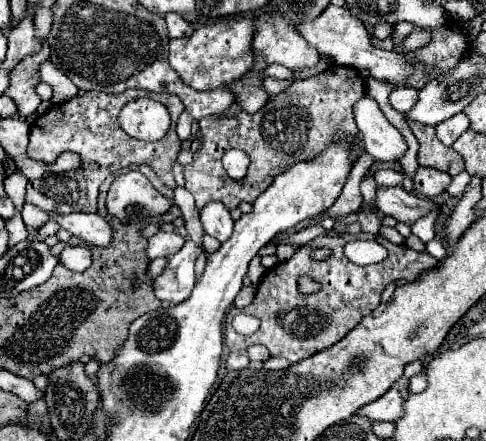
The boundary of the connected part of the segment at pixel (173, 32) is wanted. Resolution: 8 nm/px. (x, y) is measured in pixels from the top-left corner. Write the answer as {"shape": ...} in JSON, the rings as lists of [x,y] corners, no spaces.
{"shape":[[[166,14],[166,24],[168,24],[168,34],[170,38],[184,38],[184,36],[192,36],[194,34],[194,26],[188,24],[184,18],[180,18],[178,14]]]}

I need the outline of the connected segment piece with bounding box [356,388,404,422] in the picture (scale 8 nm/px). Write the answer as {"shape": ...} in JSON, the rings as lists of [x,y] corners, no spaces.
{"shape":[[[390,388],[384,396],[380,396],[378,400],[366,404],[364,408],[360,408],[356,414],[364,416],[368,420],[378,420],[378,422],[396,422],[396,418],[400,418],[400,408],[402,408],[402,396],[398,394],[396,388]]]}

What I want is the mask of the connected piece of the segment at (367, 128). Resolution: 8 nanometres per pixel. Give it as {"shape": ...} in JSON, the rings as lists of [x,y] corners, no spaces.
{"shape":[[[364,94],[352,110],[366,152],[378,162],[398,162],[408,146],[402,134],[380,112],[378,102]]]}

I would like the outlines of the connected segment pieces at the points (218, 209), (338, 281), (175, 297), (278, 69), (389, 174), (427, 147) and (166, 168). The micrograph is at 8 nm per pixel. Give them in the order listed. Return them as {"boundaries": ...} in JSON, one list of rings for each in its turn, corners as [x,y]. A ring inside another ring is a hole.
{"boundaries":[[[[210,202],[208,206],[204,206],[204,210],[200,210],[200,220],[208,236],[218,238],[220,242],[226,242],[232,236],[234,222],[226,206],[220,206],[218,202]]],[[[364,232],[358,234],[358,236],[340,236],[340,238],[316,236],[316,238],[310,240],[308,244],[300,246],[300,250],[298,250],[290,260],[284,260],[284,262],[276,264],[272,270],[268,270],[266,276],[264,276],[264,280],[262,280],[260,286],[258,286],[258,292],[256,292],[252,304],[246,306],[246,308],[242,308],[242,310],[240,310],[240,308],[230,308],[230,312],[226,314],[226,346],[228,346],[230,350],[246,350],[246,348],[250,348],[252,344],[264,344],[264,346],[270,350],[272,356],[284,356],[284,358],[290,360],[292,364],[294,364],[294,362],[300,362],[300,360],[304,360],[304,358],[308,358],[308,356],[312,356],[312,354],[316,354],[316,352],[320,352],[320,350],[326,350],[328,346],[332,346],[332,344],[336,344],[336,342],[340,342],[354,326],[358,326],[358,322],[360,322],[366,314],[370,314],[370,312],[380,304],[380,296],[382,296],[384,288],[386,288],[390,282],[396,282],[396,280],[414,282],[414,280],[420,276],[420,272],[430,270],[430,268],[434,268],[434,266],[438,264],[438,260],[436,260],[434,256],[430,256],[428,252],[416,252],[416,250],[408,248],[406,244],[396,246],[396,244],[384,240],[384,238],[378,236],[378,234],[376,234],[376,236],[368,236],[368,234],[366,234],[368,240],[376,240],[376,242],[380,242],[382,246],[386,246],[390,254],[388,254],[388,258],[386,258],[384,262],[380,262],[380,264],[358,266],[358,264],[350,262],[350,260],[344,256],[344,244],[350,242],[350,240],[356,240],[356,238],[360,238],[360,236],[364,236]],[[316,248],[330,248],[330,250],[332,250],[332,256],[330,256],[328,260],[324,260],[324,262],[316,262],[316,260],[310,258],[310,252],[316,250]],[[304,274],[308,274],[308,276],[312,276],[316,282],[320,282],[320,284],[322,284],[322,290],[320,290],[320,292],[314,292],[314,294],[300,294],[300,292],[298,292],[298,278],[304,276]],[[240,312],[246,312],[246,314],[252,314],[252,316],[260,318],[262,324],[260,324],[260,330],[258,330],[256,334],[252,334],[252,336],[240,336],[240,334],[234,332],[234,328],[232,328],[232,318],[234,318],[236,314],[240,314]]],[[[188,240],[180,252],[170,256],[166,270],[154,282],[156,298],[168,300],[170,304],[180,304],[184,302],[184,298],[190,296],[196,284],[194,262],[200,256],[200,250],[202,250],[200,246]]],[[[273,64],[270,67],[268,67],[264,74],[262,74],[262,78],[268,78],[268,77],[274,77],[281,80],[289,79],[292,77],[292,71],[288,68],[285,68],[282,65],[279,64]]],[[[378,170],[374,174],[374,180],[378,186],[398,186],[400,184],[400,172],[394,172],[394,170]]],[[[408,120],[408,126],[420,144],[420,150],[418,150],[418,164],[420,166],[430,166],[430,168],[448,172],[451,177],[464,170],[464,160],[460,158],[460,154],[456,154],[454,148],[444,146],[436,138],[432,126],[424,126],[414,120]]],[[[126,90],[118,96],[114,94],[102,94],[102,92],[86,92],[84,96],[74,96],[72,100],[60,104],[58,108],[52,108],[50,112],[38,116],[30,128],[30,148],[34,148],[34,156],[44,158],[46,148],[44,142],[40,140],[66,140],[66,142],[74,142],[72,148],[66,150],[74,150],[80,156],[80,168],[74,172],[68,172],[64,176],[54,174],[54,176],[46,176],[42,180],[30,180],[26,186],[26,202],[32,202],[34,206],[52,212],[56,210],[58,214],[70,214],[70,212],[96,212],[96,200],[98,200],[98,188],[100,184],[106,180],[106,176],[110,176],[112,172],[126,168],[130,164],[148,164],[158,178],[162,178],[162,182],[170,188],[176,188],[174,176],[172,176],[172,164],[176,162],[176,156],[180,152],[180,138],[176,134],[176,120],[180,116],[180,112],[184,110],[184,104],[180,102],[180,98],[176,94],[168,94],[168,92],[150,92],[150,90]],[[138,96],[148,96],[148,98],[156,98],[160,100],[170,116],[172,116],[172,126],[168,130],[168,134],[160,140],[160,142],[138,142],[132,140],[130,136],[126,136],[120,126],[118,126],[118,112],[120,108]]]]}

